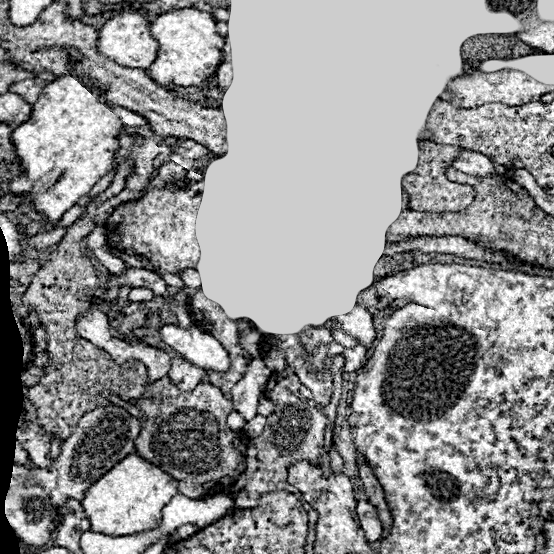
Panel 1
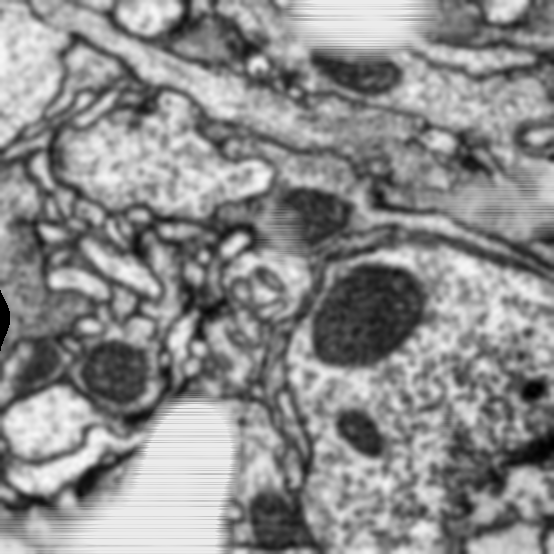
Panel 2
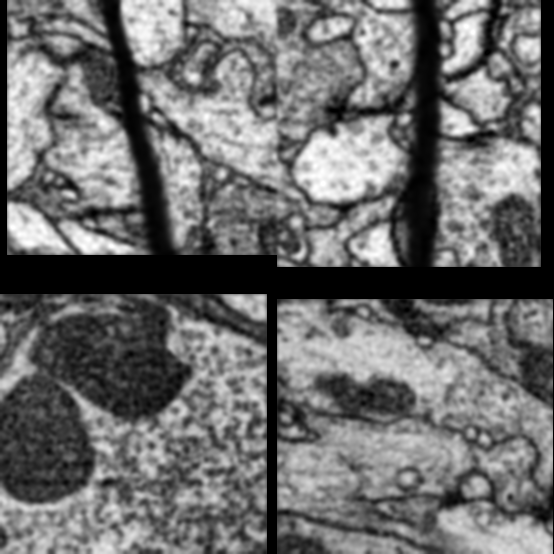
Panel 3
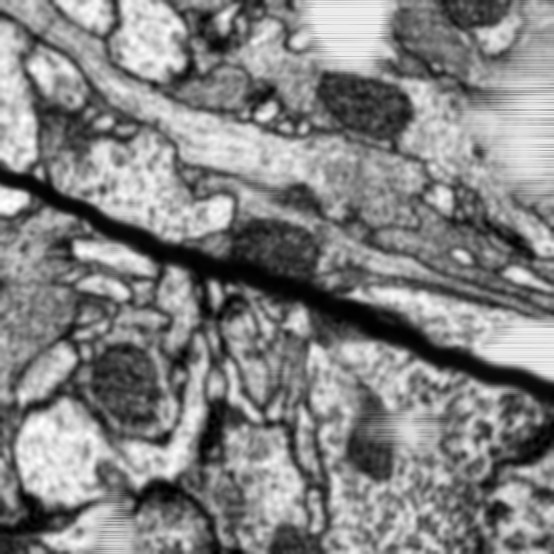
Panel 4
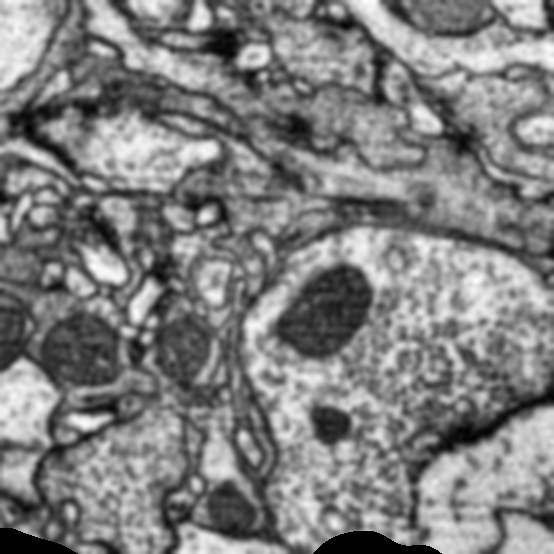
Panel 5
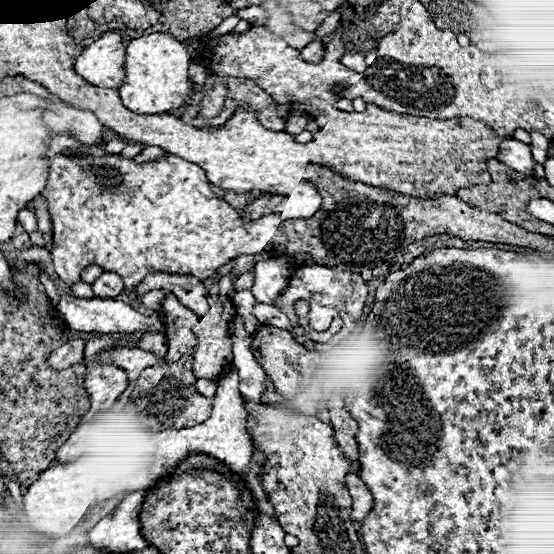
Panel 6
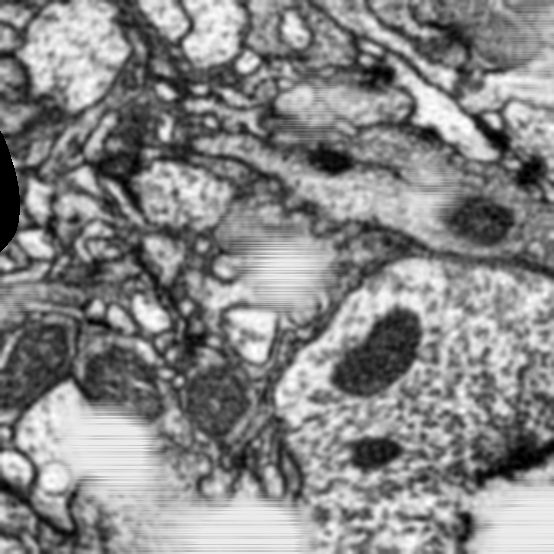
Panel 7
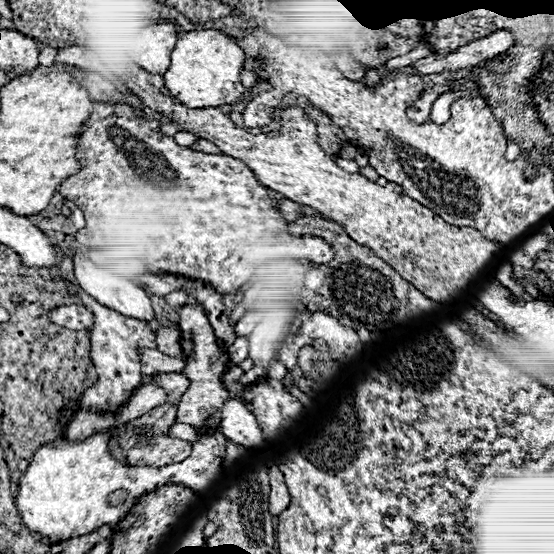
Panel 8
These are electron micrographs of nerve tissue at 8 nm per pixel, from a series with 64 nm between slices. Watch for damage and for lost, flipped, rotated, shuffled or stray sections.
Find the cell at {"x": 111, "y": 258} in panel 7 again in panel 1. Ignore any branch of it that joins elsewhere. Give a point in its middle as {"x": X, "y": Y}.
{"x": 135, "y": 315}

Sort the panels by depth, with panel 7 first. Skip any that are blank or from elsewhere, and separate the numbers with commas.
7, 5, 1, 2, 4, 6, 8, 3

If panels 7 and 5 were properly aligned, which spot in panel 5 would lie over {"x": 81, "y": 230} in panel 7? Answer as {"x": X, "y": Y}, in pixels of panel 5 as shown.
{"x": 29, "y": 199}

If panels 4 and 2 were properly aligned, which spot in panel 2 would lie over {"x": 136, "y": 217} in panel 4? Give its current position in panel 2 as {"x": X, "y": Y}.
{"x": 157, "y": 175}

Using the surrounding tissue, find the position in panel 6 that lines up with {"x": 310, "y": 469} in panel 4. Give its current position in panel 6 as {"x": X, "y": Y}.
{"x": 349, "y": 459}

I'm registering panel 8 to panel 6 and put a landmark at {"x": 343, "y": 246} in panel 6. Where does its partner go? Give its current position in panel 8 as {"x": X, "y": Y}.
{"x": 345, "y": 300}

